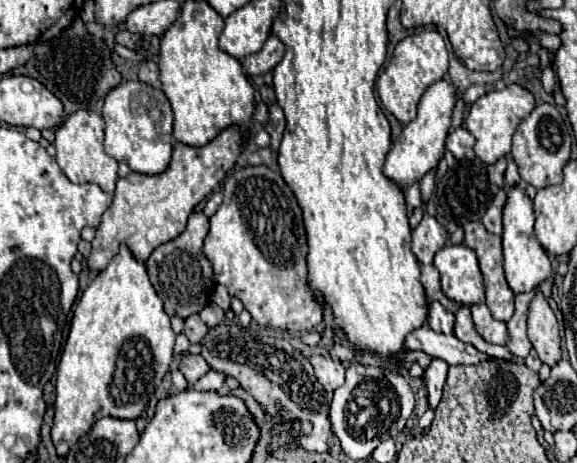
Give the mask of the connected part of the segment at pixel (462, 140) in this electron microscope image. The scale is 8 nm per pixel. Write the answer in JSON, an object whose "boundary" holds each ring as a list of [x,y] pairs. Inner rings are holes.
{"boundary":[[[464,127],[454,129],[454,131],[448,135],[448,139],[446,139],[446,149],[448,149],[456,159],[462,159],[464,153],[466,153],[468,149],[472,149],[472,147],[474,147],[474,137],[472,137],[472,133],[470,133],[468,129],[464,129]]]}

